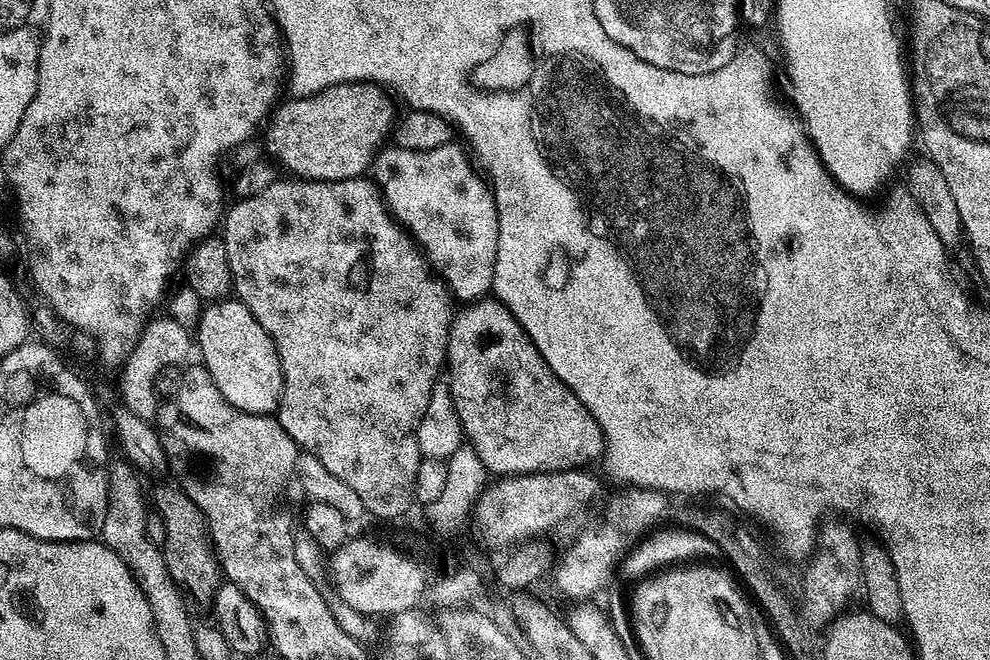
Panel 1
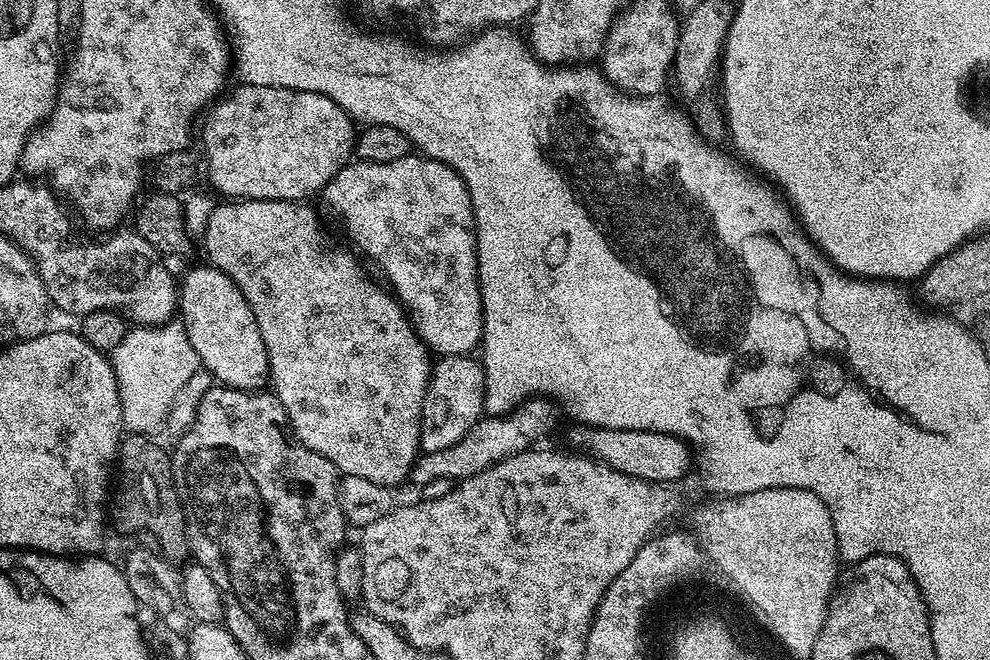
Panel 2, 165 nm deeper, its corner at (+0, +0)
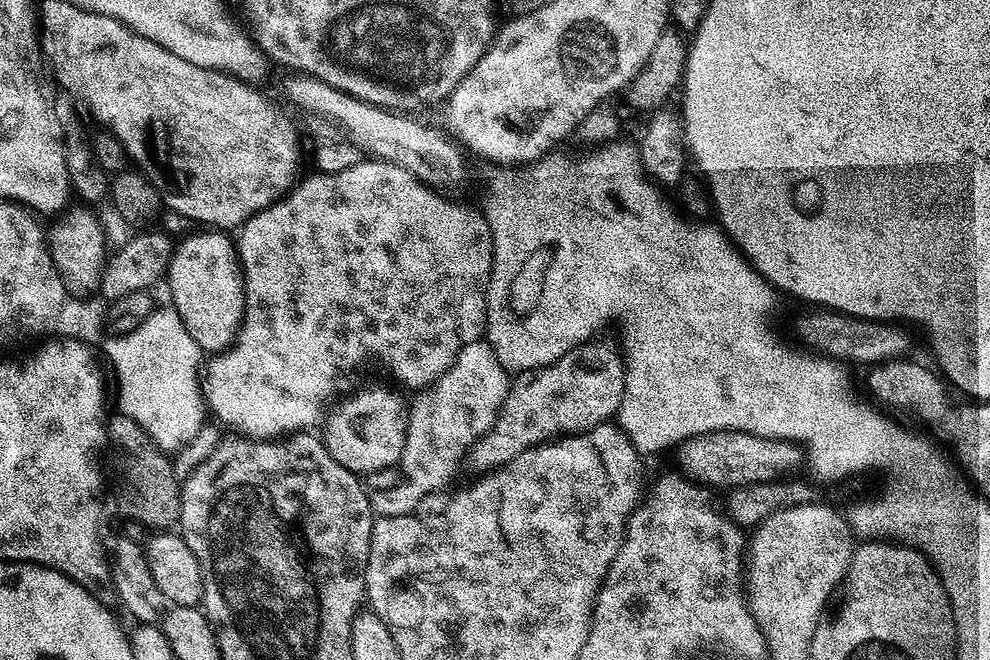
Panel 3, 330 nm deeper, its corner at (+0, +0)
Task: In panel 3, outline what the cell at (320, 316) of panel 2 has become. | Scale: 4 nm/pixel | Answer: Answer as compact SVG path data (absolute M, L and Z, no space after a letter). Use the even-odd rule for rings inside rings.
M372 384L368 389L346 397L344 404L337 403L327 413L322 425L322 439L334 462L342 462L346 470L357 474L399 465L404 436L408 432L408 417L406 400L404 404L403 398L399 396L401 393L395 387L392 388Z

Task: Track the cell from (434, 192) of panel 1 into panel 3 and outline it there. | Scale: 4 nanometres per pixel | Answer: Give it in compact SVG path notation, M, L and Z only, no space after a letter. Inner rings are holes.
M364 158L359 164L350 166L350 170L315 175L309 180L301 179L291 191L240 225L240 237L237 235L234 243L244 282L244 321L232 345L215 353L209 359L212 361L209 364L207 361L202 368L202 395L207 411L216 415L215 423L229 424L236 428L232 430L253 440L284 438L289 434L315 429L315 424L316 427L323 425L330 405L337 399L336 392L344 372L352 372L371 360L377 360L397 380L395 383L401 389L426 389L439 376L446 374L446 370L450 370L456 355L463 348L481 339L486 332L484 323L488 279L492 273L492 235L477 209L475 212L459 204L456 198L449 198L445 193L429 188L417 176L402 170L402 166L394 166L385 160Z

